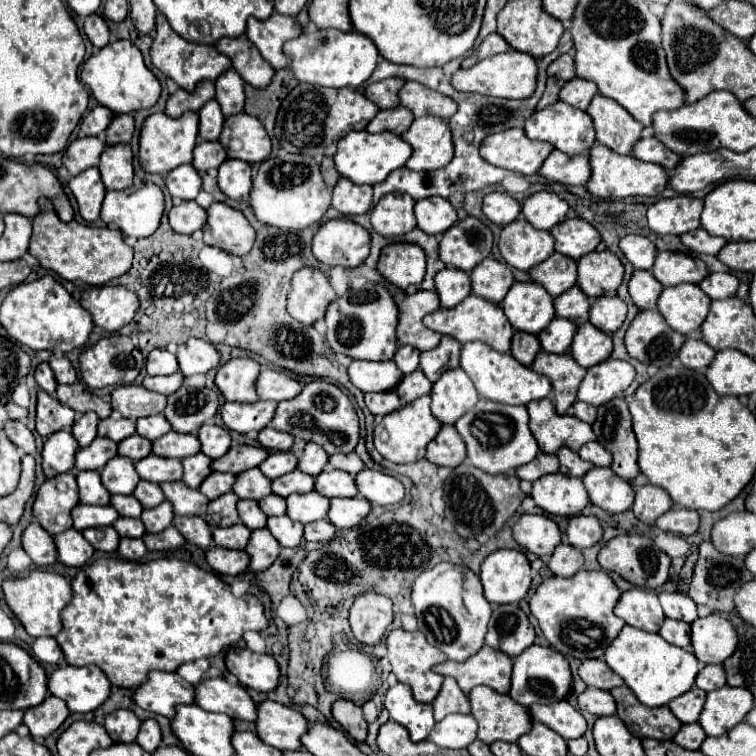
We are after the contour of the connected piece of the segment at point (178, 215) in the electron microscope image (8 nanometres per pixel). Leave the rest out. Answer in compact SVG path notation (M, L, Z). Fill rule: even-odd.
M192 200L192 202L182 202L174 206L168 214L168 220L178 234L194 234L196 230L204 228L208 218L206 218L206 210Z

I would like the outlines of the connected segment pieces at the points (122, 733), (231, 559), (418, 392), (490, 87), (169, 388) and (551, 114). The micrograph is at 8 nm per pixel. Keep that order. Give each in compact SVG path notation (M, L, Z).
M114 710L106 716L104 728L114 742L134 742L140 730L140 720L132 710Z
M210 548L206 550L208 564L218 574L242 574L250 570L250 556L244 550L226 550L226 548Z
M418 368L412 374L406 374L402 382L396 386L396 392L402 402L412 402L424 394L430 394L432 382L424 376L424 372Z
M508 50L496 56L490 56L486 60L480 60L472 68L460 68L452 76L454 88L462 92L476 92L476 94L486 94L486 96L498 96L498 98L510 98L510 96L520 96L526 98L536 90L536 76L538 76L538 64L536 58L532 58L526 52L516 52Z
M178 370L178 372L170 374L170 376L154 376L154 378L152 378L152 376L146 376L142 384L144 384L144 388L148 388L148 390L152 390L152 392L170 396L170 394L174 394L178 388L182 388L182 384L184 384L184 374Z
M562 100L534 112L526 120L524 130L530 140L550 142L554 148L570 156L590 150L596 142L596 132L590 116Z

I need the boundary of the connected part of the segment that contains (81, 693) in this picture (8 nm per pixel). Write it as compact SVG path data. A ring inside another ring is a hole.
M90 664L90 666L58 666L54 674L48 678L48 688L54 696L62 698L70 712L92 712L110 696L110 680L106 674Z

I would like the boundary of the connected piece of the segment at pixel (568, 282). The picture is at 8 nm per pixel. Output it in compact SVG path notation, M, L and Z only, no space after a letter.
M558 252L550 254L544 262L532 266L530 276L534 282L542 284L550 296L560 296L566 290L570 290L576 280L578 280L578 272L576 272L576 260L562 256Z

